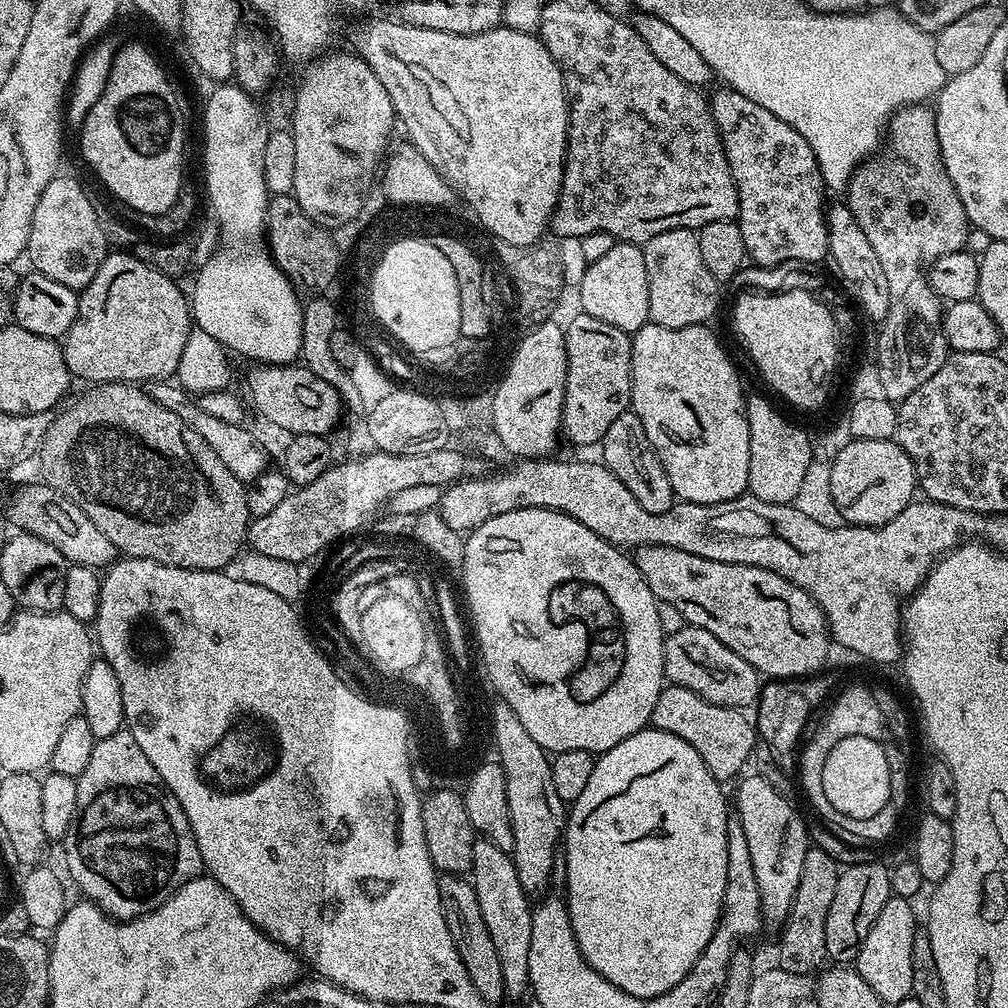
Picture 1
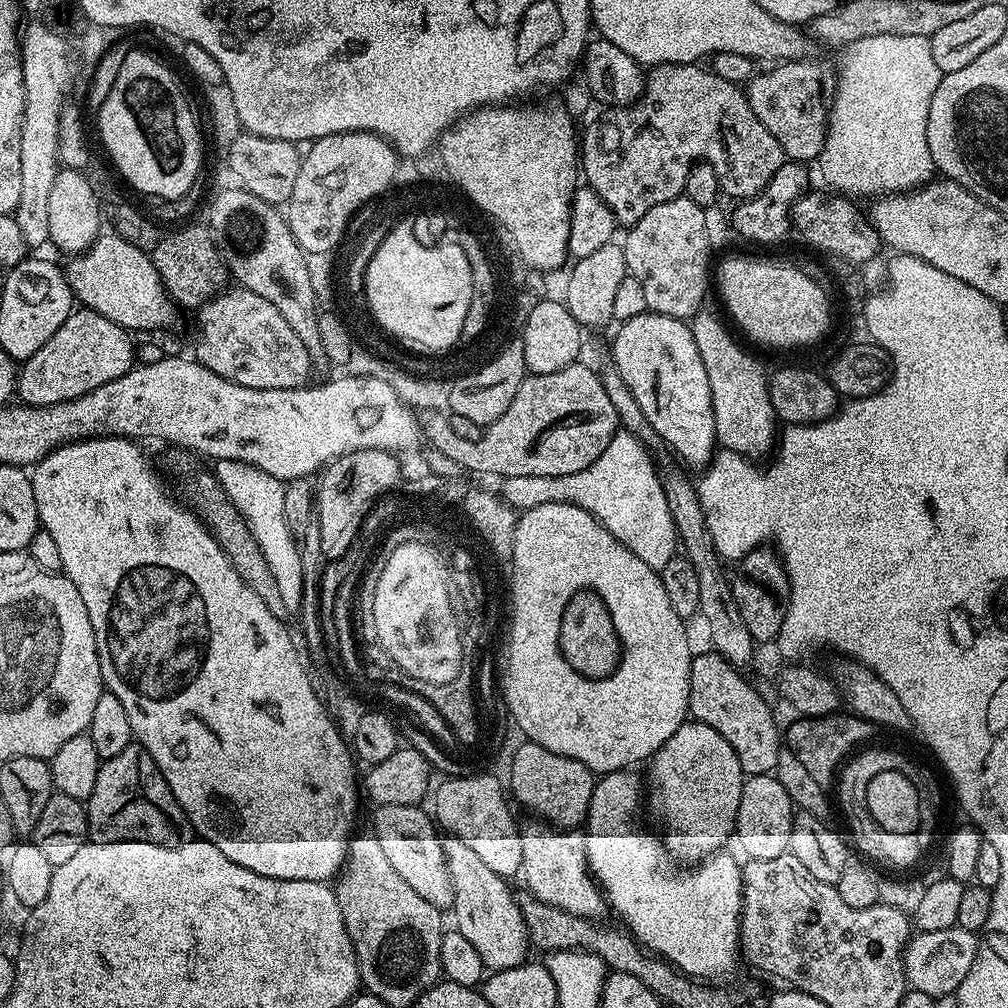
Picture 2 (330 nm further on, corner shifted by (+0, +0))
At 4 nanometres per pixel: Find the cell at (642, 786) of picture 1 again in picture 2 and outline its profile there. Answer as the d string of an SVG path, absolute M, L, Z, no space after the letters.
M689 719L670 734L668 741L652 755L648 766L652 804L661 822L672 831L667 840L671 851L684 862L699 862L721 851L728 836L730 840L735 833L746 779L734 746L718 730Z

